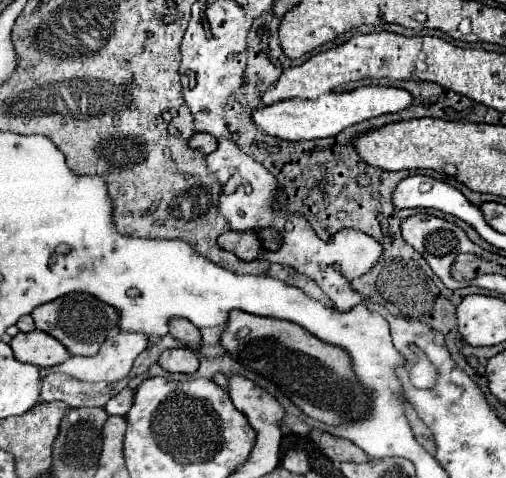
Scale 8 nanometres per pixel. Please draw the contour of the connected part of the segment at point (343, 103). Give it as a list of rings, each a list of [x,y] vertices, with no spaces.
[[[364,86],[364,88],[352,90],[352,92],[342,92],[342,94],[328,92],[328,94],[320,96],[320,98],[316,98],[316,100],[282,100],[280,104],[258,108],[254,112],[254,122],[258,124],[258,128],[262,132],[266,132],[270,136],[278,136],[282,140],[292,140],[292,142],[298,142],[298,140],[316,140],[316,138],[336,136],[344,128],[348,128],[352,124],[358,124],[362,120],[368,120],[368,118],[374,118],[374,116],[382,116],[382,114],[388,114],[388,112],[398,112],[398,110],[406,108],[408,102],[412,104],[412,96],[406,90],[386,88],[386,86]]]

